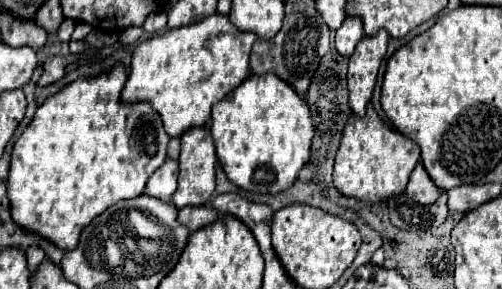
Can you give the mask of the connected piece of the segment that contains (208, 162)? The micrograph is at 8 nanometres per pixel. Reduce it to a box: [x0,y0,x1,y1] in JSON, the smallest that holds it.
[173,126,217,208]

